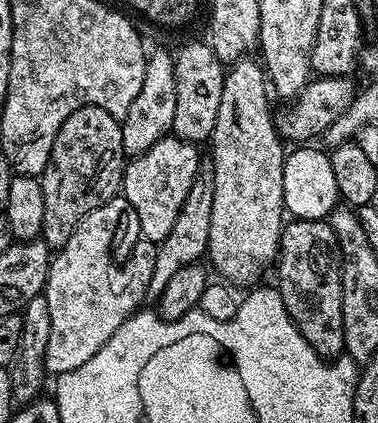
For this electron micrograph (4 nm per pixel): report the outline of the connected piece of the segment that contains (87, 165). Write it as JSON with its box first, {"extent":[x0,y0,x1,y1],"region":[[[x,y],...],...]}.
{"extent":[40,105,123,251],"region":[[[84,105],[59,127],[49,162],[41,172],[43,187],[43,227],[40,240],[46,241],[50,250],[60,251],[81,228],[81,222],[118,196],[123,185],[123,151],[121,122],[103,107]]]}

